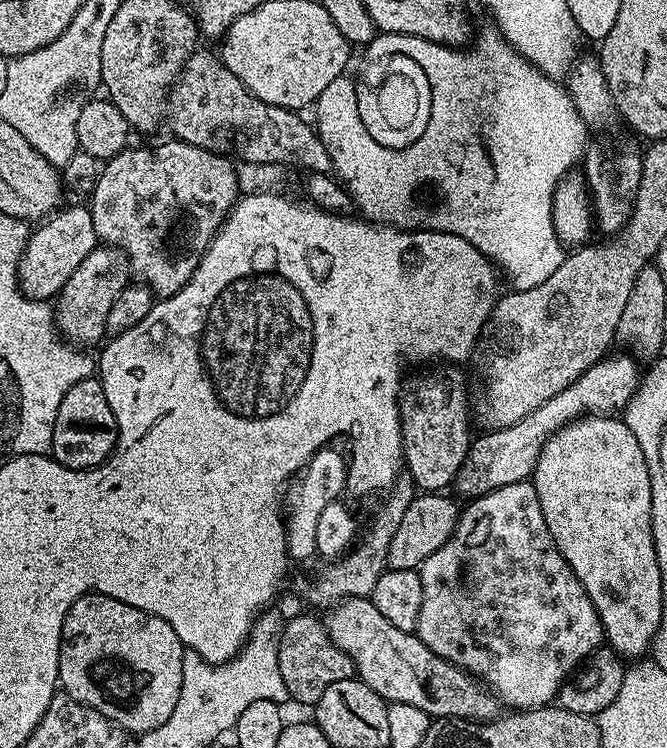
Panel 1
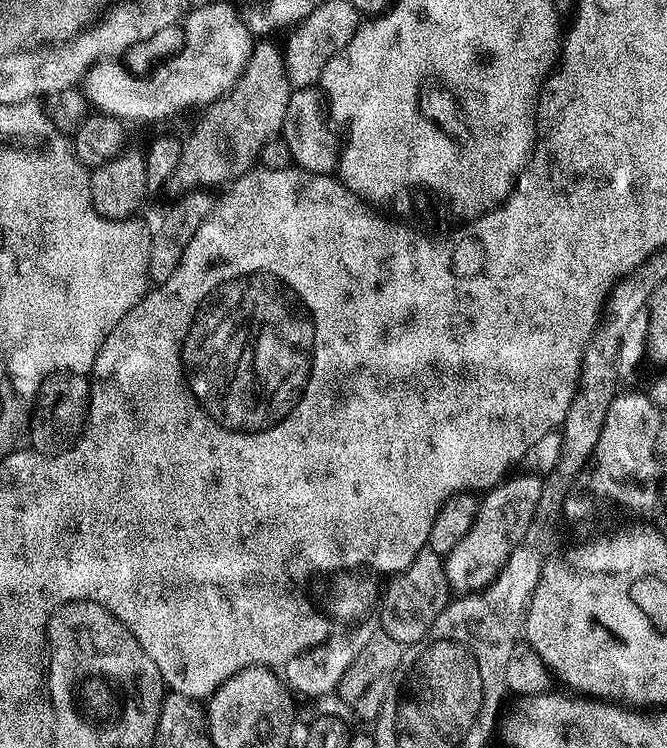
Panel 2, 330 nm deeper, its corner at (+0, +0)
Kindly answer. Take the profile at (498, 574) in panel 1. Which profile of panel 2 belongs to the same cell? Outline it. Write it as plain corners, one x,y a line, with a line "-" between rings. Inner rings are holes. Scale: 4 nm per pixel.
536,474
516,475
509,475
504,483
497,484
480,500
474,526
470,526
466,538
445,559
444,573
449,589
467,594
485,588
500,573
500,567
510,558
522,534
526,534
538,510
538,500
542,498
544,482

